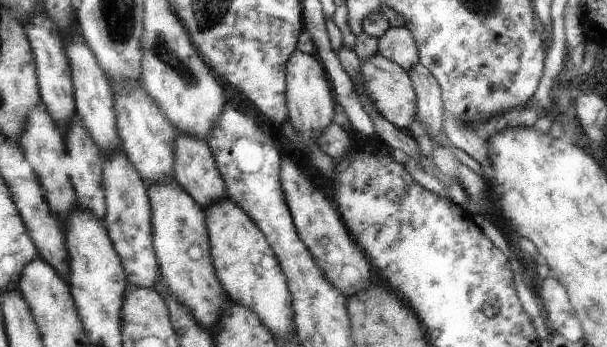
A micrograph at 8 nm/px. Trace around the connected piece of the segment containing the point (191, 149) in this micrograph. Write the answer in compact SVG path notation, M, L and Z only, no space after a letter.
M180 131L180 137L176 137L175 167L176 183L183 187L197 201L197 204L206 207L226 197L226 182L219 172L218 163L215 161L214 153L206 139Z

